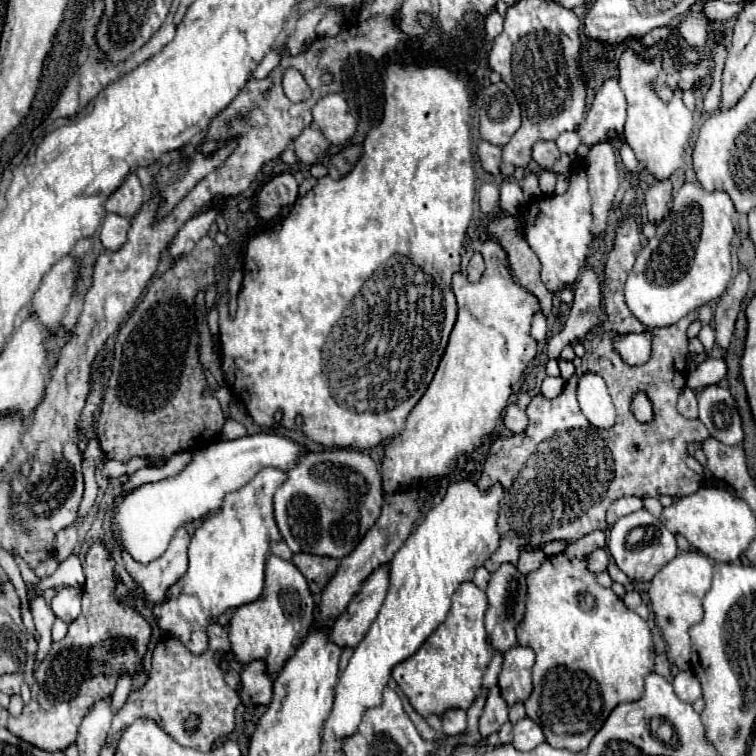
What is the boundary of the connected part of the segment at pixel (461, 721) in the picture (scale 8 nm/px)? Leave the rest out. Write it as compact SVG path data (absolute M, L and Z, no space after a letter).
M460 708L444 710L440 720L442 720L442 730L448 736L456 736L456 734L462 734L466 730L466 712Z

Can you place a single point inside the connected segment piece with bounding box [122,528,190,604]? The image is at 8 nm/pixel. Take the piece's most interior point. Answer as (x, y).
(155, 578)

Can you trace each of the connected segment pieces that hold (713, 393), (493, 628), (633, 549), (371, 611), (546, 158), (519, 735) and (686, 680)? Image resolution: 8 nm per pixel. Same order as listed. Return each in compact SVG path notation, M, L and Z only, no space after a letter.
M706 386L698 396L698 406L700 406L700 420L708 428L712 438L728 446L742 444L744 430L740 414L736 410L736 402L728 388Z
M504 562L496 572L490 574L490 582L484 590L488 598L488 610L484 616L486 632L488 632L488 644L492 652L504 654L506 650L514 648L518 644L516 640L516 628L520 620L524 618L524 604L526 604L526 574L518 570L518 564Z
M644 508L620 518L612 526L610 540L608 540L608 550L610 550L612 558L614 558L614 562L618 564L618 568L632 582L650 582L652 576L678 554L674 534L668 532L668 528Z
M382 564L364 580L358 594L350 600L348 608L336 618L330 634L332 642L336 642L342 648L354 648L360 644L386 598L388 570L390 564Z
M540 140L534 144L532 148L532 158L542 166L542 168L550 168L556 158L560 156L560 150L554 142L548 142L548 140Z
M522 718L520 722L514 724L514 742L512 746L516 750L532 750L536 748L540 742L544 742L544 732L542 728L530 720L530 718Z
M686 670L686 672L678 672L672 680L672 686L674 686L674 692L680 700L692 704L694 700L698 700L702 696L702 688L700 688L700 682L698 678L694 676L692 670Z

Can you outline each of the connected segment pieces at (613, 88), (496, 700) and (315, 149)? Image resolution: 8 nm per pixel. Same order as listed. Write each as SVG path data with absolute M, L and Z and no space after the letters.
M610 78L596 92L586 122L576 130L576 134L582 138L582 144L590 148L596 142L602 142L608 130L616 130L620 134L622 120L626 120L626 116L625 96L618 86L618 80Z
M494 686L486 698L486 704L480 716L480 734L490 736L498 732L506 720L508 720L508 704L500 696L500 688Z
M306 128L294 140L294 152L304 164L314 164L320 156L324 156L326 150L328 150L328 140L316 128Z

